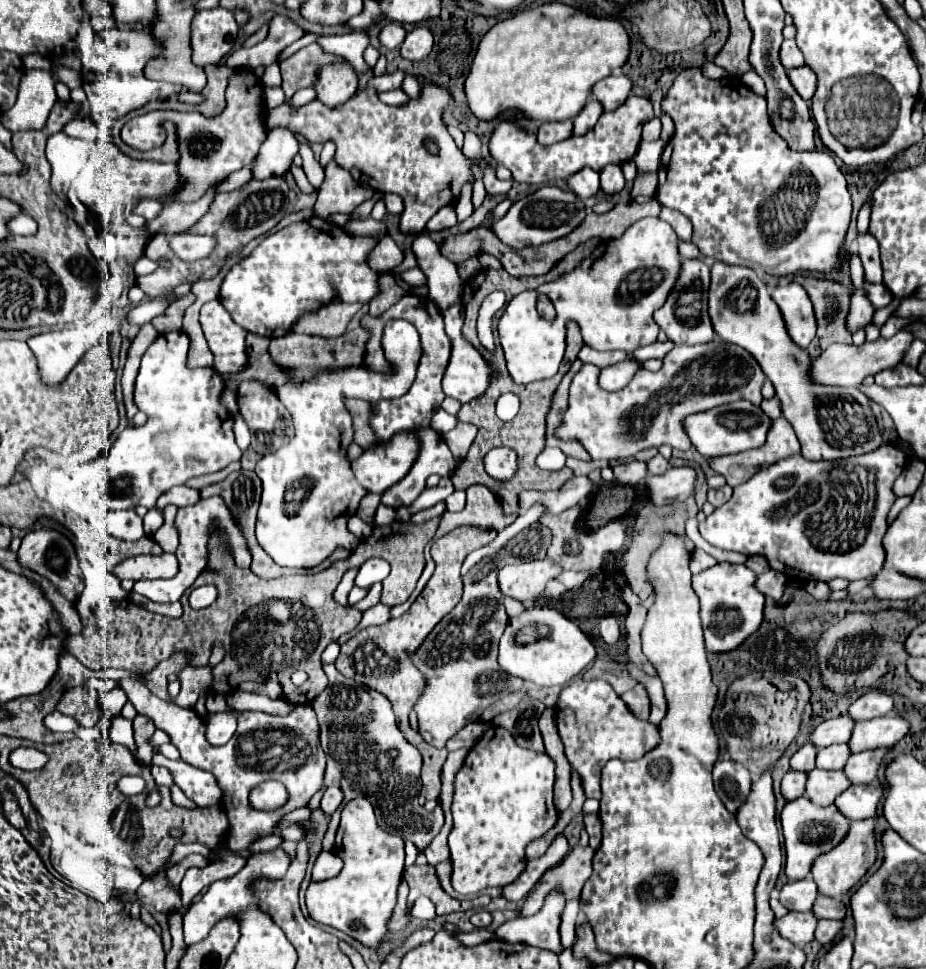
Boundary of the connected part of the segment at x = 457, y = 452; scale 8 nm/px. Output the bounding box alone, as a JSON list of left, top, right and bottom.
[444,423,476,466]

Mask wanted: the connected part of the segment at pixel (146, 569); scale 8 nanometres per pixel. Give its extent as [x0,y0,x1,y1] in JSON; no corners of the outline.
[114,553,178,579]

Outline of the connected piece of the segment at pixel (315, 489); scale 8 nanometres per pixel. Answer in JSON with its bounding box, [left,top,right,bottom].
[256,319,422,567]

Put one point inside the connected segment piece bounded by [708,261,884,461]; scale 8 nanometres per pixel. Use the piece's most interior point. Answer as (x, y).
(832, 423)

